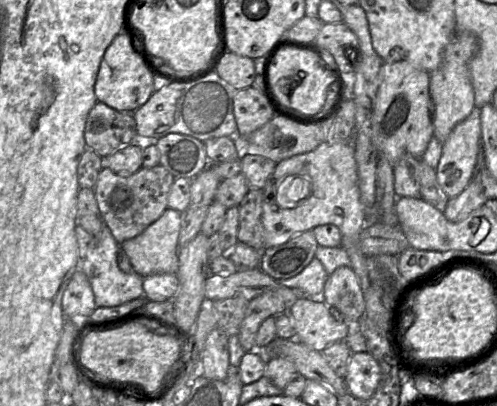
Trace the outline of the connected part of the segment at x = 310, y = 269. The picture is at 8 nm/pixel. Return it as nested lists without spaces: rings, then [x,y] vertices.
[[[314,257],[295,277],[277,281],[286,287],[302,290],[307,298],[321,298],[328,276],[321,261]]]

